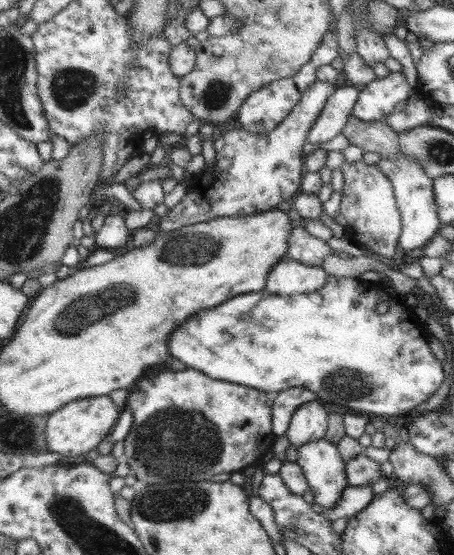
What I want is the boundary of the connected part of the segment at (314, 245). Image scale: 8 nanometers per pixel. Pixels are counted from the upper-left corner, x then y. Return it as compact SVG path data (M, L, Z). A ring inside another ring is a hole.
M296 226L289 235L287 256L304 265L322 268L326 256L333 253L326 240L312 236L300 226Z

